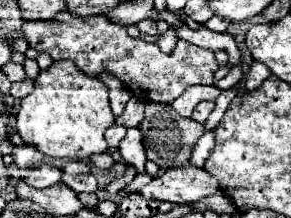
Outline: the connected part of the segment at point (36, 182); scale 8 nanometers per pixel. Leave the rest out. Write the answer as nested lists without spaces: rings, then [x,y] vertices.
[[[41,164],[37,168],[29,168],[29,170],[23,170],[17,174],[19,180],[27,182],[29,186],[33,188],[47,188],[47,186],[53,186],[53,184],[59,184],[59,178],[61,178],[61,170],[59,168],[53,168],[49,164]]]

